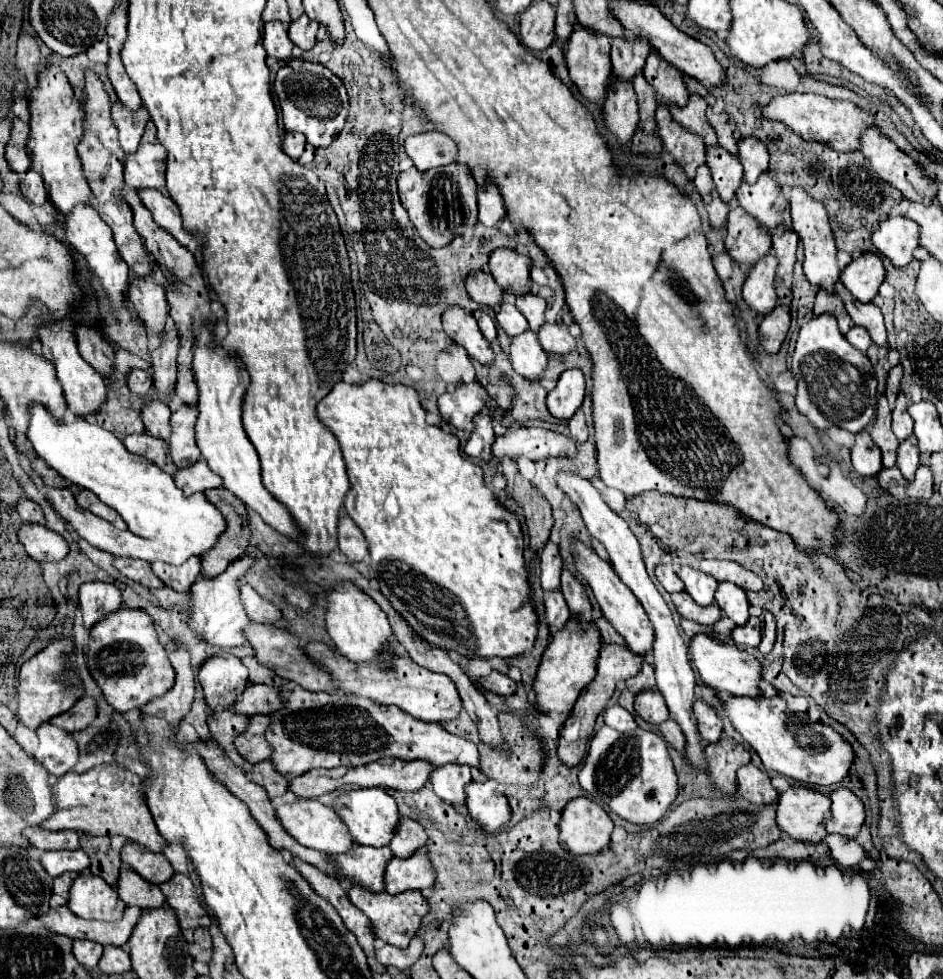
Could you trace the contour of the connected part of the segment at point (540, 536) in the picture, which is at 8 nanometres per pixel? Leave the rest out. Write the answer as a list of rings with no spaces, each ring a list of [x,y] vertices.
[[[505,459],[501,467],[503,467],[503,477],[507,479],[507,493],[523,509],[531,551],[539,551],[549,541],[549,535],[551,535],[551,527],[553,527],[551,505],[543,499],[539,491],[531,487],[531,483],[527,483],[519,475],[517,463],[513,463],[511,459]]]

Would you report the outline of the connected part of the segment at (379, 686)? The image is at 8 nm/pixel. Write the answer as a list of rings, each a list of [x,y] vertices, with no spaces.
[[[315,641],[307,643],[307,645],[303,645],[303,651],[311,653],[309,657],[313,661],[319,661],[319,665],[323,665],[327,669],[327,673],[331,675],[335,689],[343,691],[347,695],[367,697],[379,705],[397,705],[399,709],[413,715],[415,719],[435,721],[435,723],[457,717],[459,711],[463,709],[463,705],[459,701],[459,693],[455,689],[455,683],[447,675],[433,673],[433,671],[417,665],[409,657],[395,657],[395,661],[397,661],[395,669],[391,669],[391,673],[379,673],[379,669],[371,669],[371,665],[351,665],[351,661],[347,661],[341,653],[337,653],[333,647],[329,647],[325,643],[315,643]]]

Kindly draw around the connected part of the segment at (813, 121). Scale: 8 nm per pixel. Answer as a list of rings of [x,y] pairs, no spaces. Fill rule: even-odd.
[[[789,93],[777,95],[767,105],[759,109],[759,115],[769,121],[779,121],[791,127],[801,139],[823,143],[835,151],[857,151],[859,149],[859,133],[867,127],[873,127],[873,115],[865,113],[851,101],[833,101],[815,93]]]

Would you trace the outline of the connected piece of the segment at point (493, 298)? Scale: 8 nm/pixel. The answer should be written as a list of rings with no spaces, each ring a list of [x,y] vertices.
[[[473,271],[467,275],[467,291],[473,301],[491,309],[499,309],[499,305],[503,303],[503,289],[485,271]]]

